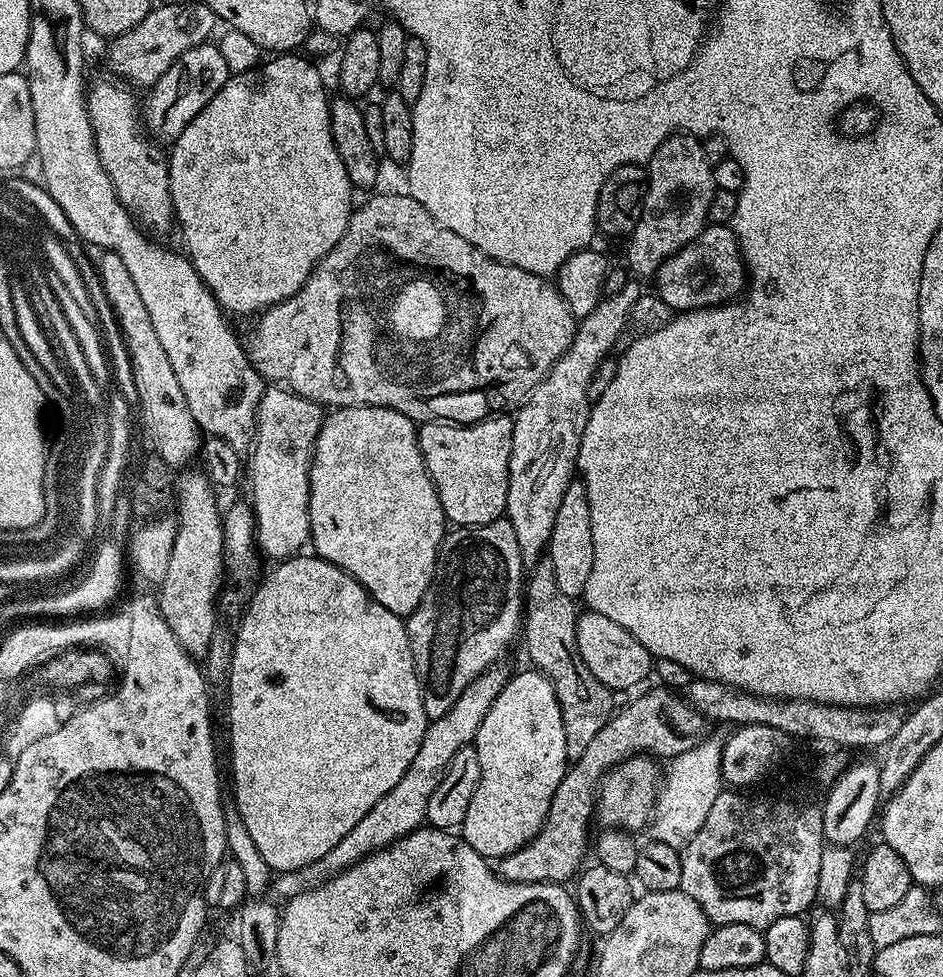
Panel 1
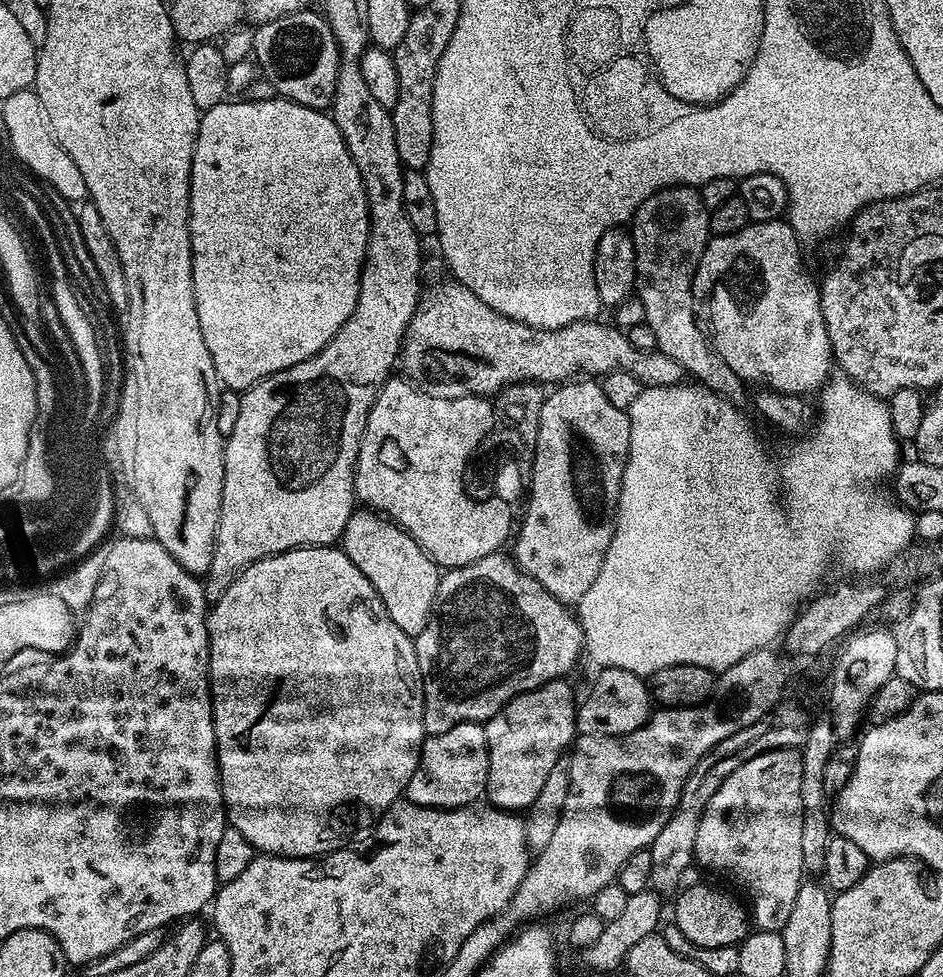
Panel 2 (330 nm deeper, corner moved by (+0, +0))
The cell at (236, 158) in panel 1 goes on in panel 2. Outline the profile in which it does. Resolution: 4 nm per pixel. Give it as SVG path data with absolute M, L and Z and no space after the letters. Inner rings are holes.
M248 98L233 99L236 100L233 104L231 102L219 104L207 109L201 115L198 138L192 155L192 177L190 177L190 198L188 199L188 229L192 235L192 285L194 286L194 302L198 310L198 326L202 326L202 338L206 338L206 350L210 350L210 358L214 358L216 377L219 378L221 385L225 389L238 393L243 393L245 390L253 388L259 380L265 380L267 376L286 370L290 366L298 366L298 362L306 362L314 354L321 352L332 341L334 334L338 334L338 330L342 330L346 318L350 318L350 314L354 312L354 306L358 302L360 275L364 269L364 259L368 250L368 235L372 225L372 220L368 216L368 199L362 182L362 174L358 170L358 166L354 166L354 158L350 158L350 150L346 150L346 142L338 130L336 121L332 119L327 111L311 108L310 106L302 106L298 102L283 98L271 98L272 100L244 99Z

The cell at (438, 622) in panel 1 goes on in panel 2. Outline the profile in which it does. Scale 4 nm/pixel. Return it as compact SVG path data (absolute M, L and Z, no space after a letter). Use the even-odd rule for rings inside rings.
M503 551L486 554L486 558L478 558L478 562L470 562L470 566L449 568L441 575L436 601L432 607L432 617L428 620L426 630L414 637L416 657L420 667L420 677L424 680L424 731L428 736L442 734L459 724L484 724L502 711L516 696L526 694L551 680L567 677L568 671L580 660L580 652L585 651L584 631L577 613L569 605L563 604L550 590L546 590L537 580L530 578L516 565L515 559Z

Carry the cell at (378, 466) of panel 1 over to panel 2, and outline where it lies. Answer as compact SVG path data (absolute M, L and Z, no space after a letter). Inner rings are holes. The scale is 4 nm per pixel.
M366 510L353 511L346 522L342 547L350 562L354 562L354 566L358 566L366 578L370 578L370 586L378 590L378 598L382 598L386 614L394 618L394 626L413 638L422 634L432 617L442 575L440 565L435 564L399 524L383 514Z

